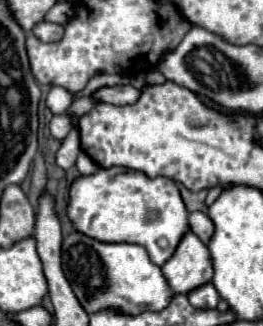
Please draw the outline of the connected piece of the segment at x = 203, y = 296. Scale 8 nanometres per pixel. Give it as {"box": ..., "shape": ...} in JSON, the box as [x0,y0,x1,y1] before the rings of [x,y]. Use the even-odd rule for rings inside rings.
{"box":[187,283,219,309],"shape":[[[211,283],[201,285],[199,289],[191,291],[187,297],[189,297],[191,305],[197,307],[197,309],[215,309],[217,303],[219,303],[219,293]]]}

